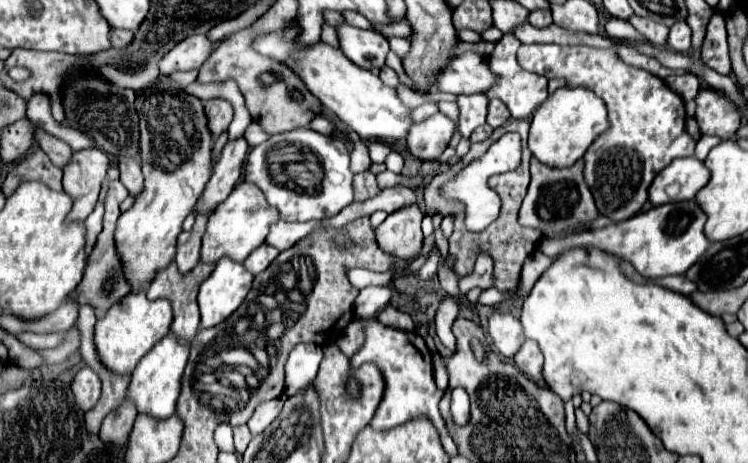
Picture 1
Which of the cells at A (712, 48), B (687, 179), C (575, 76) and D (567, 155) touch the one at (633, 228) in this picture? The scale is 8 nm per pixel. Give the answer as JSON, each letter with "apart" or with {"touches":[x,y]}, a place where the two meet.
{"A":"apart","B":{"touches":[671,201]},"C":{"touches":[630,217]},"D":"apart"}

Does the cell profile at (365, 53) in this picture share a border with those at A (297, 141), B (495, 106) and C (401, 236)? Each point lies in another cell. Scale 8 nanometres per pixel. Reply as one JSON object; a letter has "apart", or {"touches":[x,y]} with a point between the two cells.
{"A":"apart","B":"apart","C":"apart"}

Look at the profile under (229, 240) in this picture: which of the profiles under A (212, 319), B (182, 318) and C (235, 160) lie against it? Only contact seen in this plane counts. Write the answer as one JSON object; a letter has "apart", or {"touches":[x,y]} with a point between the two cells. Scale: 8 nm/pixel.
{"A":{"touches":[230,258]},"B":{"touches":[207,262]},"C":{"touches":[227,196]}}

